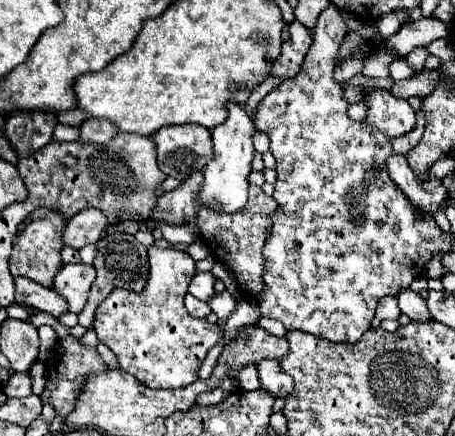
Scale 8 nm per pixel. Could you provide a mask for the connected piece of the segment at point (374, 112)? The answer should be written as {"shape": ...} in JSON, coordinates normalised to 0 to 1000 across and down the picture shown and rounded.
{"shape":[[[824,197],[802,202],[802,211],[802,229],[793,234],[798,243],[807,243],[807,261],[793,275],[798,284],[829,294],[859,321],[873,312],[890,312],[912,294],[912,252],[895,229],[868,225],[855,206]]]}

